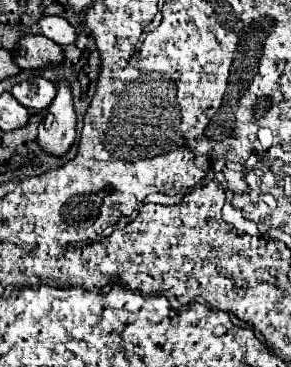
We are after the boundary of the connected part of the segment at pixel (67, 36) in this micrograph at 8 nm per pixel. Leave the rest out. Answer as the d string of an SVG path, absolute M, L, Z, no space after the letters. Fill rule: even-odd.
M44 16L44 18L40 18L38 26L40 26L40 32L46 38L54 40L60 46L68 46L68 44L74 44L76 42L76 32L68 24L66 18L60 18L60 16Z

